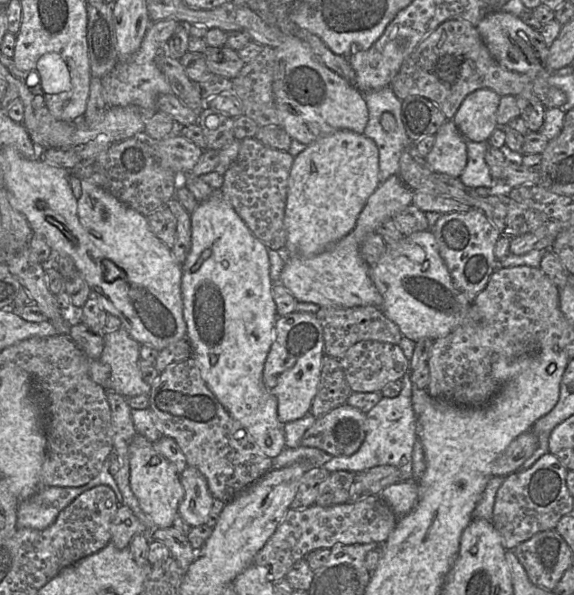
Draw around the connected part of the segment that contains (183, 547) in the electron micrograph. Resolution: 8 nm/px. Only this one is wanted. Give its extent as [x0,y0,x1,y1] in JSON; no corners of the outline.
[152,526,197,573]

